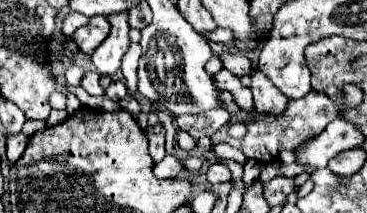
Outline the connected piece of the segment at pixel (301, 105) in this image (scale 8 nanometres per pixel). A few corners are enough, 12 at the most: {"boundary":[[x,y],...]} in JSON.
{"boundary":[[312,90],[282,114],[248,122],[242,140],[222,136],[248,158],[272,162],[282,148],[320,134],[340,112]]}

